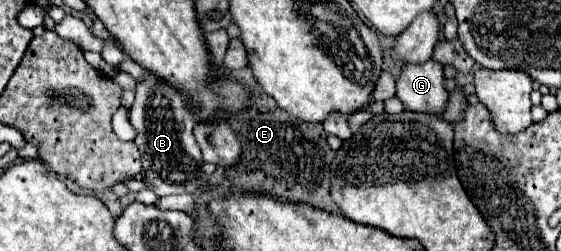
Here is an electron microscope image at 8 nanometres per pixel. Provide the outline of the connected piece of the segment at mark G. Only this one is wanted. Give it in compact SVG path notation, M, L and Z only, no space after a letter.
M426 61L424 65L406 65L396 81L396 95L406 111L442 117L448 107L442 65Z

